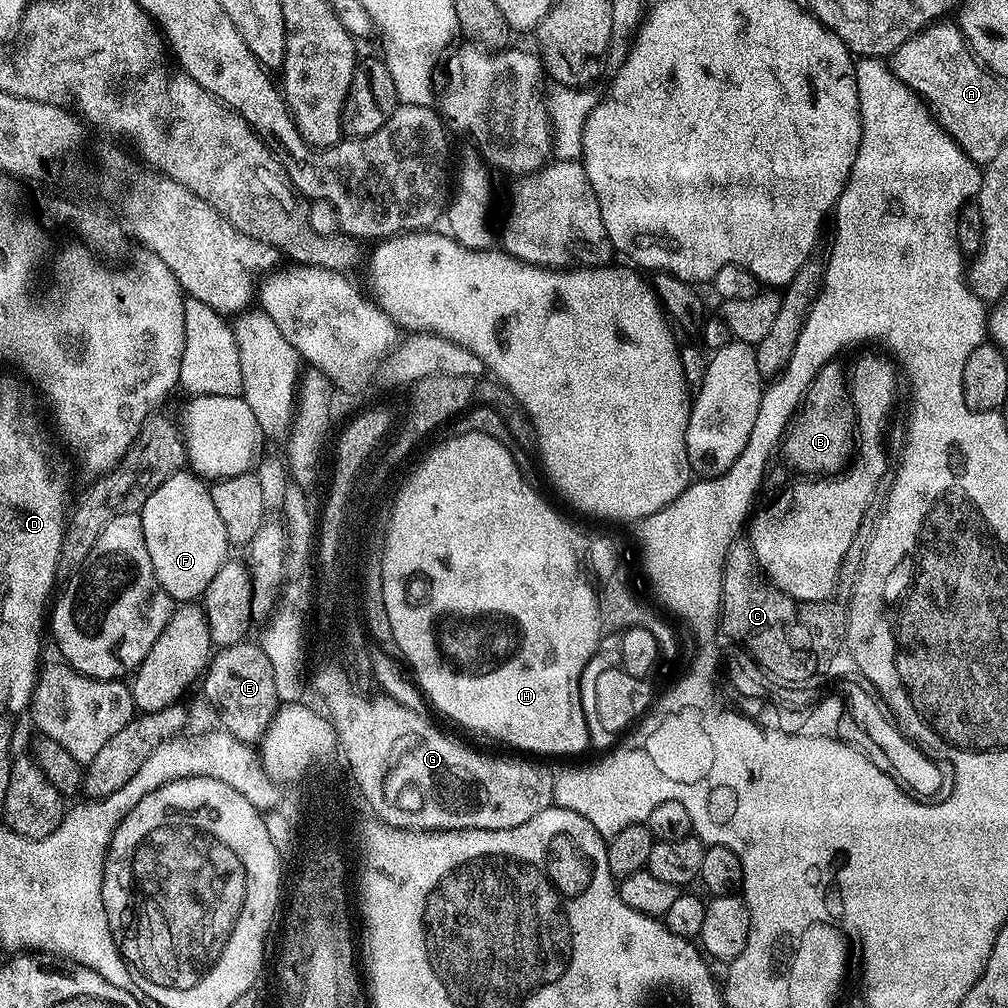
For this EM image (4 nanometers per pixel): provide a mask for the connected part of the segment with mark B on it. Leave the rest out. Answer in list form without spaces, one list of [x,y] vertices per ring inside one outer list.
[[[835,359],[822,366],[814,382],[810,382],[803,402],[785,431],[782,460],[793,473],[805,472],[808,478],[828,478],[843,473],[857,451],[858,429],[850,376],[840,363]]]

